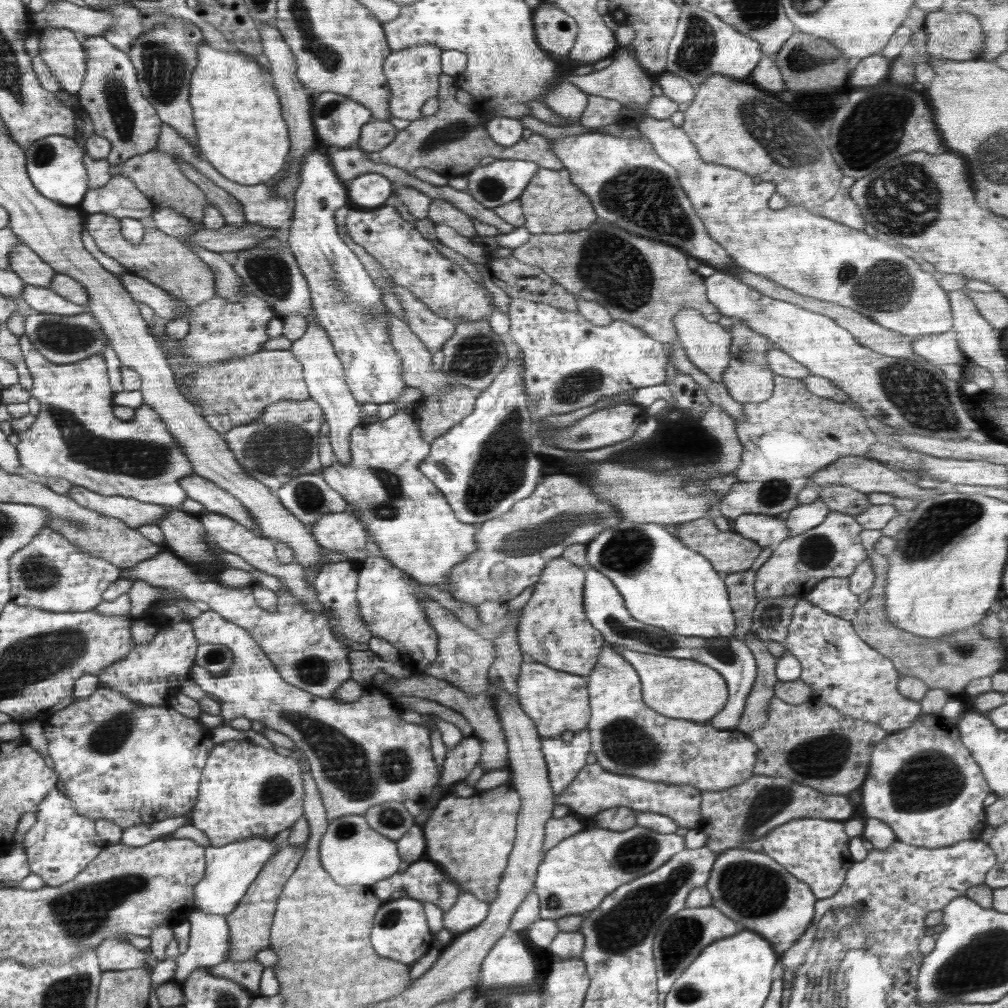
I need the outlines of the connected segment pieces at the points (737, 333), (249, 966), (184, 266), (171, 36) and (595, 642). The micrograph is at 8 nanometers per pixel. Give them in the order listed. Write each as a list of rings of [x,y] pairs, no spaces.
[[[734,320],[731,334],[733,341],[730,344],[730,364],[722,374],[722,382],[727,386],[729,395],[736,399],[736,402],[764,402],[772,396],[774,390],[773,376],[775,375],[766,358],[766,343],[768,340],[756,332],[753,332],[744,320]]]
[[[256,958],[240,962],[224,961],[208,967],[208,971],[214,973],[214,975],[218,975],[218,977],[234,979],[242,987],[246,987],[252,996],[260,996],[260,978],[262,978],[264,969],[264,965]]]
[[[90,213],[86,230],[96,246],[128,271],[157,284],[192,308],[213,297],[214,272],[184,242],[156,229],[148,232],[140,243],[130,243],[122,237],[118,220],[104,213]]]
[[[172,18],[166,21],[166,25],[154,27],[136,37],[129,52],[138,71],[138,83],[144,98],[151,101],[163,123],[172,126],[194,145],[198,155],[202,155],[202,150],[198,146],[193,110],[189,101],[189,86],[198,62],[196,47],[202,42],[202,31],[198,26],[190,20]]]
[[[562,556],[544,566],[535,583],[530,600],[520,613],[516,626],[518,645],[526,659],[541,662],[552,669],[576,674],[583,678],[591,674],[602,651],[605,638],[587,619],[583,603],[586,569],[570,564]]]

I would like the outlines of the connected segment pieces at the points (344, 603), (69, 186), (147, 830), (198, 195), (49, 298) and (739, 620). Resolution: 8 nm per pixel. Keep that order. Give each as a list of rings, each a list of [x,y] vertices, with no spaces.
[[[339,561],[326,564],[320,570],[312,585],[316,590],[316,600],[328,610],[328,622],[334,632],[340,632],[344,638],[352,642],[365,642],[372,638],[372,632],[360,618],[360,604],[356,591],[358,590],[358,573],[362,570],[362,561]]]
[[[52,135],[34,141],[26,149],[27,172],[39,194],[63,205],[80,205],[84,195],[90,192],[90,179],[84,168],[84,150],[74,138]]]
[[[181,815],[166,818],[152,824],[132,826],[131,828],[123,829],[120,842],[131,847],[146,846],[150,842],[168,836],[180,826],[188,823],[192,824],[192,819]]]
[[[154,150],[130,157],[120,165],[110,164],[110,176],[116,176],[116,174],[128,176],[136,184],[137,190],[146,195],[146,199],[152,206],[169,207],[188,219],[202,222],[206,208],[210,206],[207,196],[201,192],[200,187],[184,176],[184,173],[178,169],[176,160],[166,152]]]
[[[24,284],[24,292],[20,298],[31,308],[44,314],[59,314],[60,316],[74,316],[88,312],[86,305],[76,304],[63,295],[43,286]]]
[[[751,568],[732,574],[723,575],[725,585],[727,586],[729,601],[736,621],[736,630],[733,635],[742,638],[751,632],[751,622],[753,612],[757,605],[756,590],[756,572]]]

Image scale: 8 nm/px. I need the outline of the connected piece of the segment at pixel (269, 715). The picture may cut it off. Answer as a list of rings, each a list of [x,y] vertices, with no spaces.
[[[208,610],[199,617],[190,620],[194,627],[194,637],[198,644],[218,643],[230,648],[234,661],[228,671],[222,675],[212,675],[202,666],[192,664],[189,678],[194,681],[202,691],[213,694],[220,703],[220,719],[222,725],[211,729],[211,740],[214,745],[236,740],[237,742],[250,742],[258,744],[267,750],[273,750],[272,742],[249,729],[247,732],[237,730],[227,723],[239,717],[261,722],[265,727],[284,734],[294,740],[306,755],[311,768],[312,777],[316,781],[320,792],[321,802],[325,809],[328,822],[348,814],[366,815],[373,807],[383,803],[404,803],[405,800],[424,801],[432,794],[434,785],[439,782],[441,774],[438,772],[436,762],[432,756],[431,736],[425,727],[404,721],[392,706],[388,706],[390,699],[380,693],[373,685],[365,689],[361,698],[352,703],[339,704],[337,700],[314,697],[312,694],[299,690],[283,681],[272,661],[266,653],[259,648],[258,643],[248,634],[248,630],[222,618],[217,612]]]

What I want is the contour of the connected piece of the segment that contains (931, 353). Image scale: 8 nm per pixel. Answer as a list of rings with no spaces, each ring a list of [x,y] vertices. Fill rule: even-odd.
[[[953,329],[943,334],[918,337],[912,340],[911,345],[912,352],[914,352],[916,357],[922,357],[935,365],[964,365],[966,362]]]

